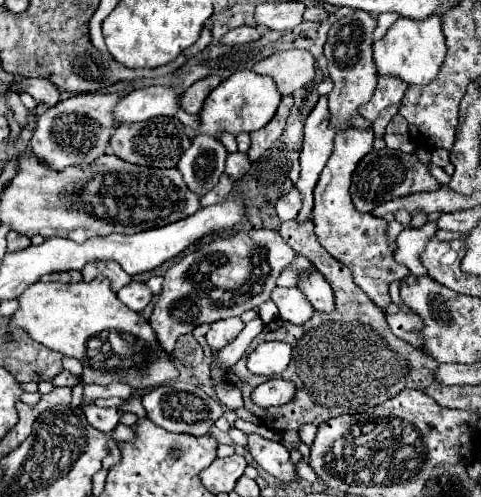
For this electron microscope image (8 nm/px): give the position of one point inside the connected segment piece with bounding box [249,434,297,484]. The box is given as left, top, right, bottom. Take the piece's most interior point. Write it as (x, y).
(274, 458)

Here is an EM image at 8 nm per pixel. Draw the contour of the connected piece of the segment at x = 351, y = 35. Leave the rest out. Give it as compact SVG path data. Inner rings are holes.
M361 10L347 14L345 18L337 20L329 28L329 38L325 42L325 56L327 56L327 70L329 78L333 80L335 88L329 92L329 110L333 116L333 126L337 132L349 128L349 118L357 114L357 108L373 96L373 90L377 86L377 70L373 62L371 52L371 40L373 40L373 28L377 20L371 14L365 14Z

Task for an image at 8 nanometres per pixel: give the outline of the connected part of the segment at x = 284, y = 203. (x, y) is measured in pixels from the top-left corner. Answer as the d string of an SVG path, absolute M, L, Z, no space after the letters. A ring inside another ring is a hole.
M297 190L287 192L277 204L275 204L275 212L279 216L279 220L293 220L297 216L297 210L301 208L301 194L297 194Z

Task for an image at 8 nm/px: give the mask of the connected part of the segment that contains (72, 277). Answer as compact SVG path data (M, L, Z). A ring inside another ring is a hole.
M53 272L53 274L47 274L47 276L41 276L39 278L41 282L79 282L81 280L81 274L79 272Z

